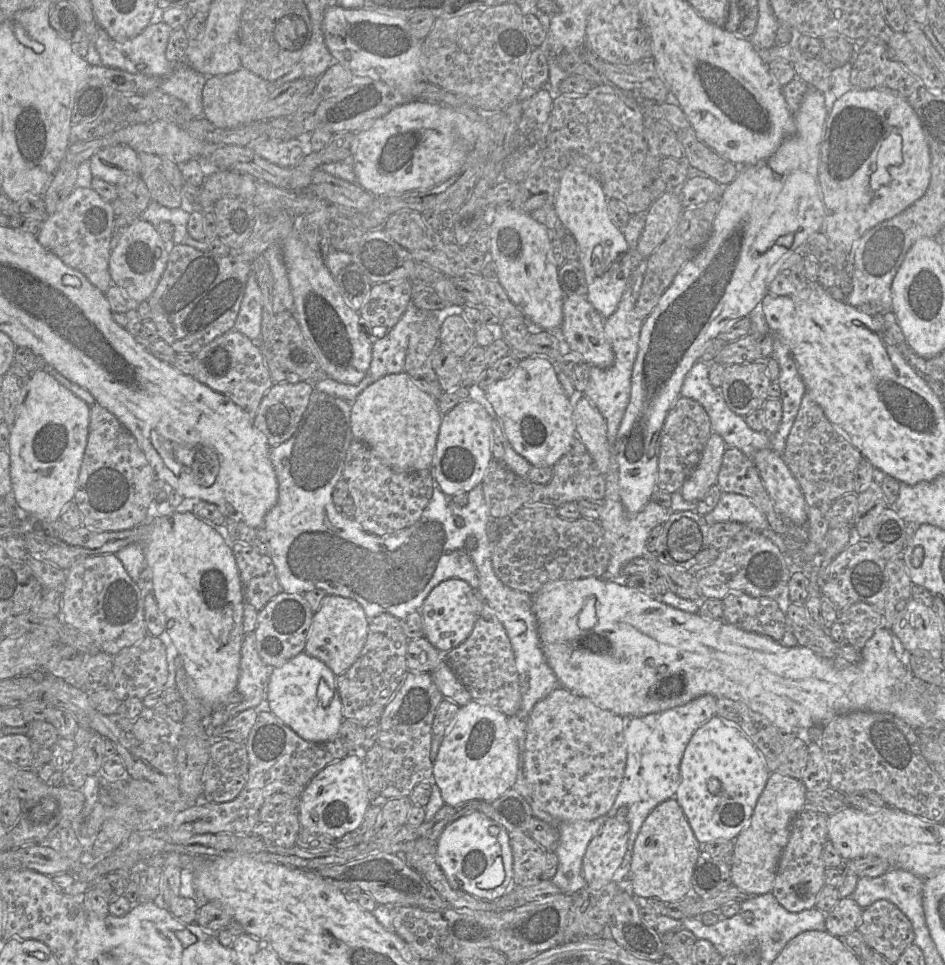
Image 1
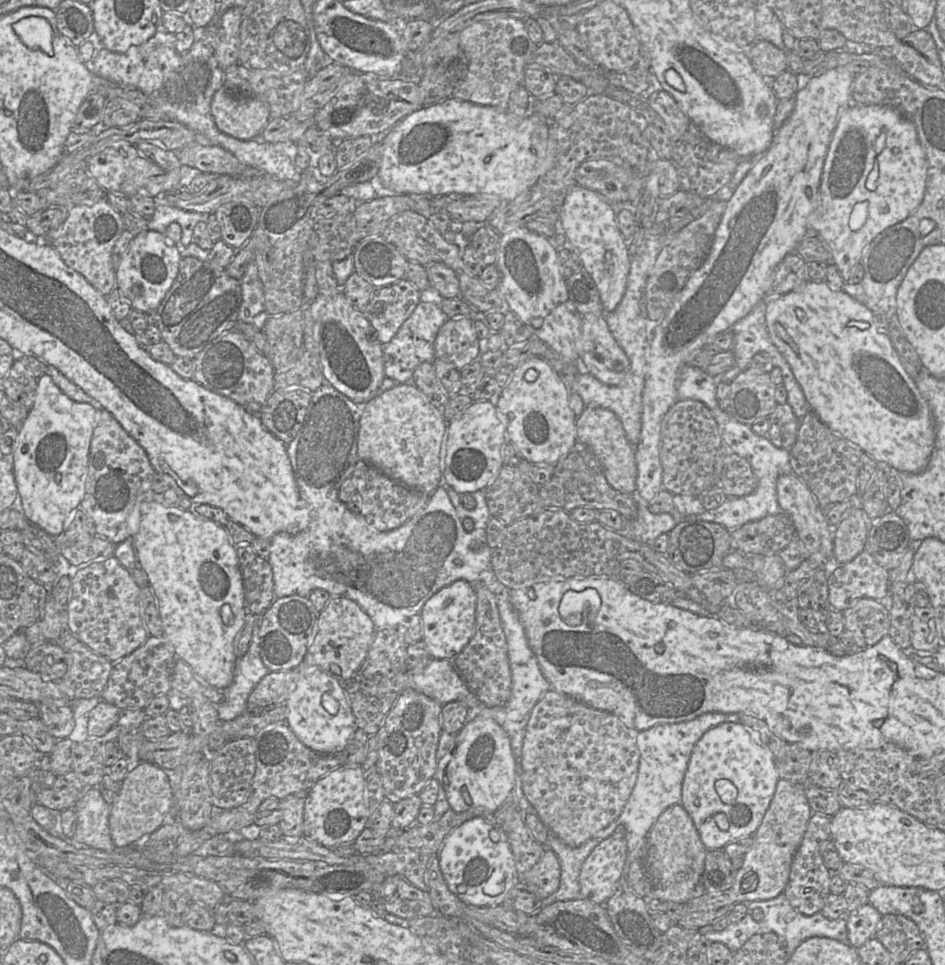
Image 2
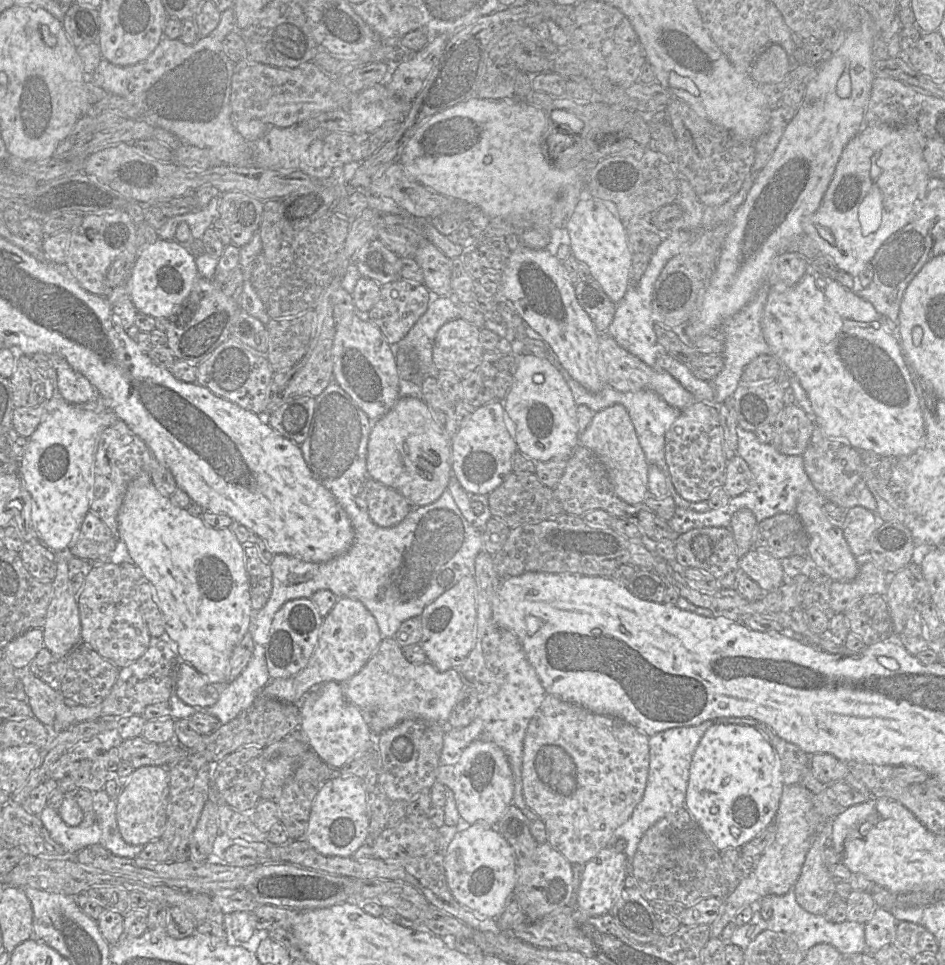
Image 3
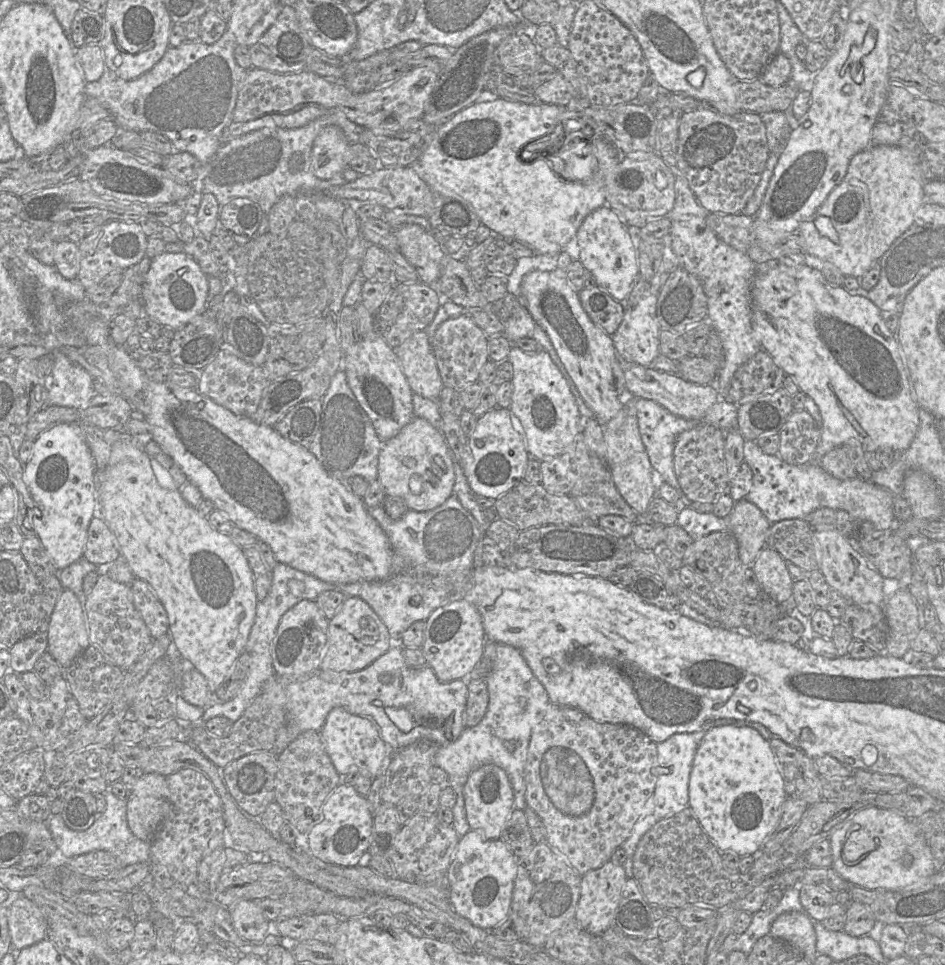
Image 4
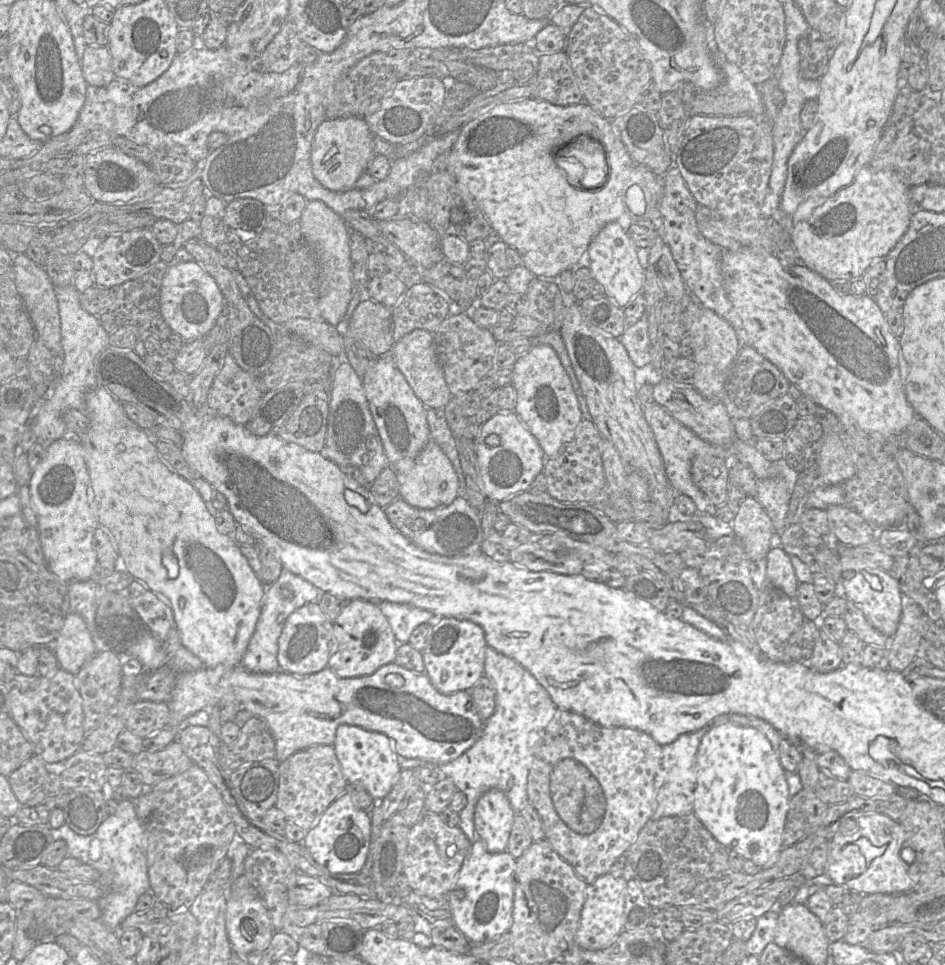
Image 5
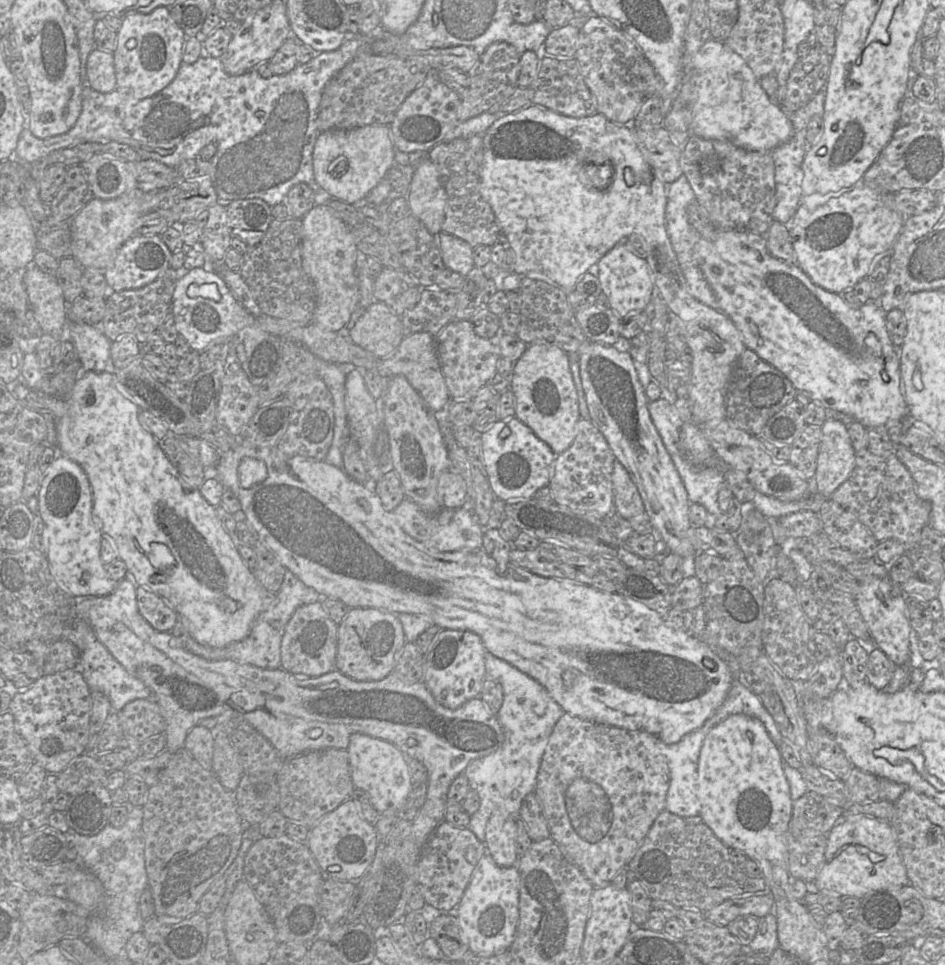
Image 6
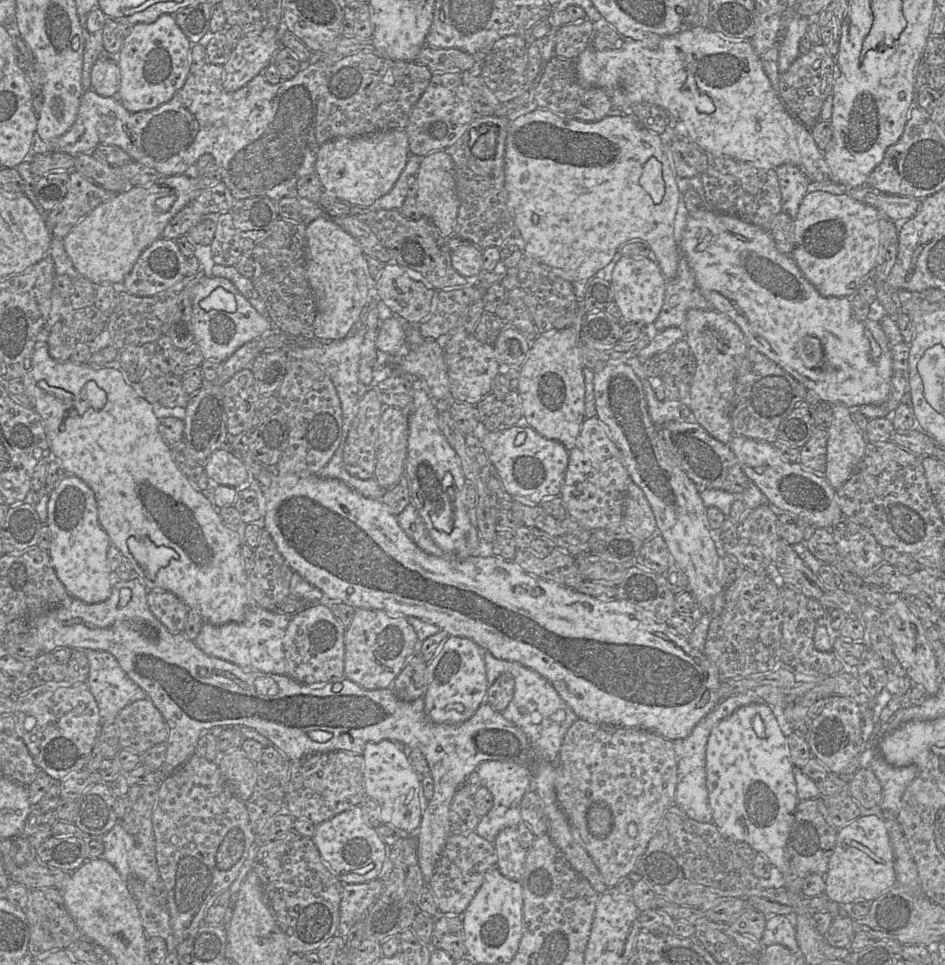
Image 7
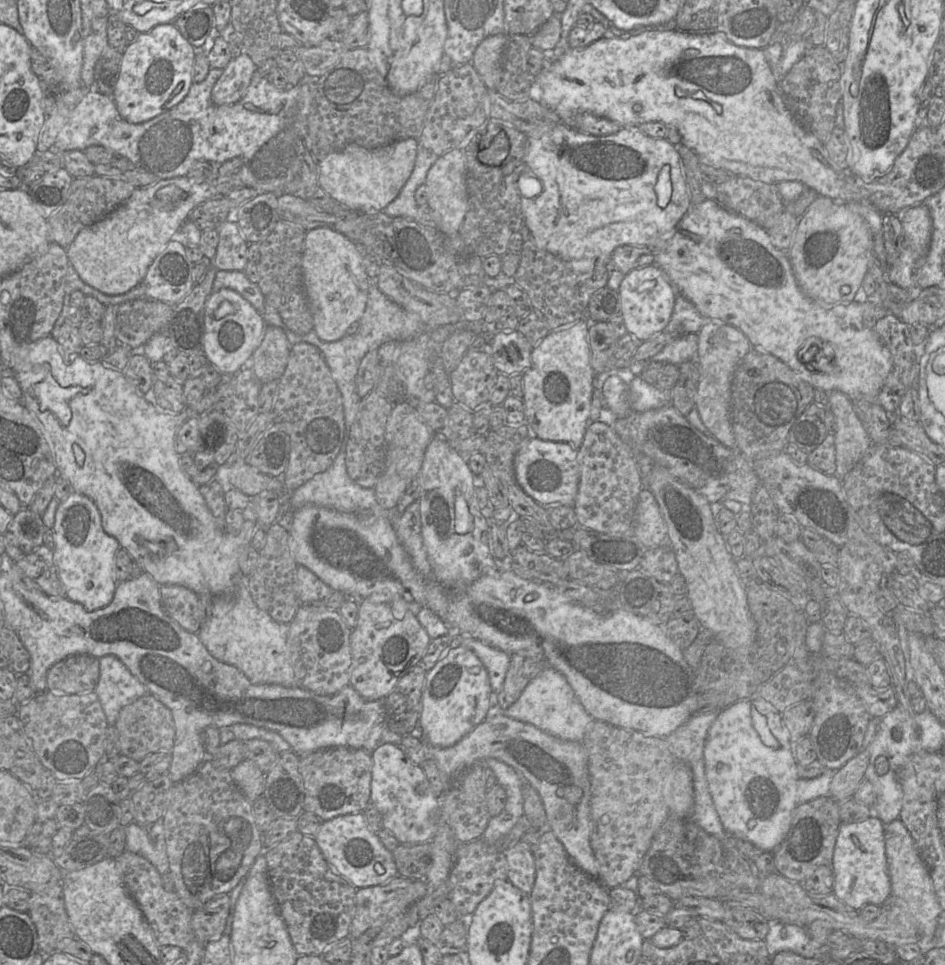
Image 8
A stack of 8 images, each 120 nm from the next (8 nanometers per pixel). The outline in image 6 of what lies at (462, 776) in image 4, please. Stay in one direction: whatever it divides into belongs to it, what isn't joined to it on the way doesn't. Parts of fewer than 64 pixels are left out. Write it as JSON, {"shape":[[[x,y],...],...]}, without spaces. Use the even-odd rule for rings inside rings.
{"shape":[[[488,651],[485,652],[485,679],[497,681],[503,687],[504,699],[497,718],[504,730],[505,741],[496,752],[471,761],[463,772],[468,778],[470,788],[475,790],[480,798],[479,809],[470,815],[468,829],[481,842],[485,841],[486,824],[493,812],[507,812],[516,819],[520,818],[519,811],[524,797],[535,790],[539,767],[548,739],[554,726],[565,712],[539,682]]]}

